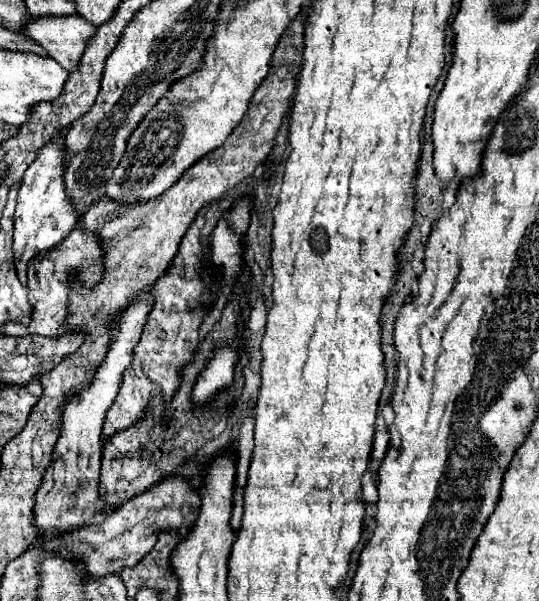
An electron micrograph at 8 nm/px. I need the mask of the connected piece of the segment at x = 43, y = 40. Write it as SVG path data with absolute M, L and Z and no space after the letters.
M44 16L34 18L24 34L44 46L50 58L72 72L78 68L86 44L96 34L96 26L80 16Z

